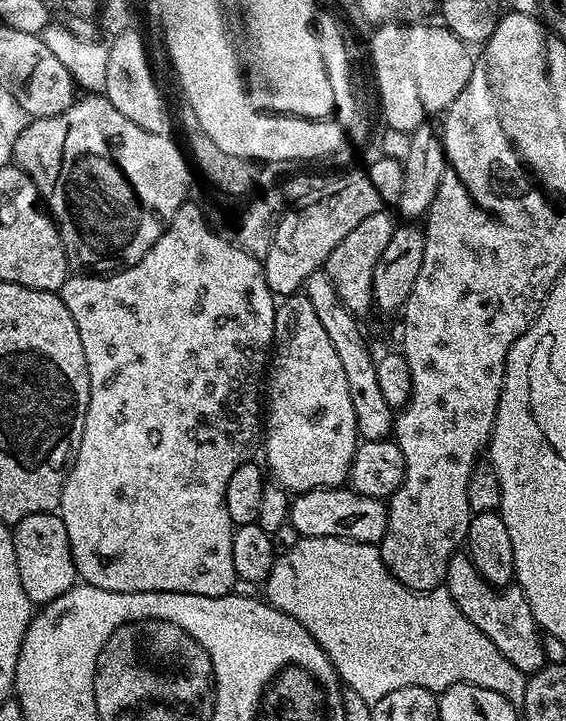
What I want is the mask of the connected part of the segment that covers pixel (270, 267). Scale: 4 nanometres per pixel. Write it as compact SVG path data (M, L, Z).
M379 158L368 168L368 180L364 176L356 176L349 184L344 184L329 200L321 204L312 204L300 216L300 221L292 228L285 248L273 246L262 257L266 282L272 295L277 298L295 296L303 289L310 274L321 271L324 264L334 254L334 246L352 233L370 214L385 211L395 205L402 194L404 181L404 165L398 160Z

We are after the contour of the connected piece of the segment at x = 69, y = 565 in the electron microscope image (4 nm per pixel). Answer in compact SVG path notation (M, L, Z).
M56 512L30 514L22 518L22 522L12 528L12 541L14 558L18 562L18 578L22 578L22 590L26 590L26 598L30 598L32 605L46 605L77 584L70 538L62 518Z

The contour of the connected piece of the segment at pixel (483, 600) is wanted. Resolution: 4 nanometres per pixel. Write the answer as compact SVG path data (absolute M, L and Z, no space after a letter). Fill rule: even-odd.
M457 554L450 558L450 566L446 570L446 578L443 587L447 588L450 598L498 646L502 658L510 662L510 666L518 666L518 670L525 674L537 672L544 667L544 642L542 639L542 629L536 623L534 614L530 610L530 602L526 602L526 594L519 586L509 586L503 590L495 588L474 566L474 562L467 554Z

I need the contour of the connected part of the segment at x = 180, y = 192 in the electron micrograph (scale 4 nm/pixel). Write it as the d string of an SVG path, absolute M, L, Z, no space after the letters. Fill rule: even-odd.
M102 94L81 95L62 114L37 116L27 123L20 133L15 133L12 158L16 167L28 173L36 184L41 201L60 231L68 267L73 273L111 274L134 266L158 242L166 225L189 199L193 169L175 139L134 126Z

